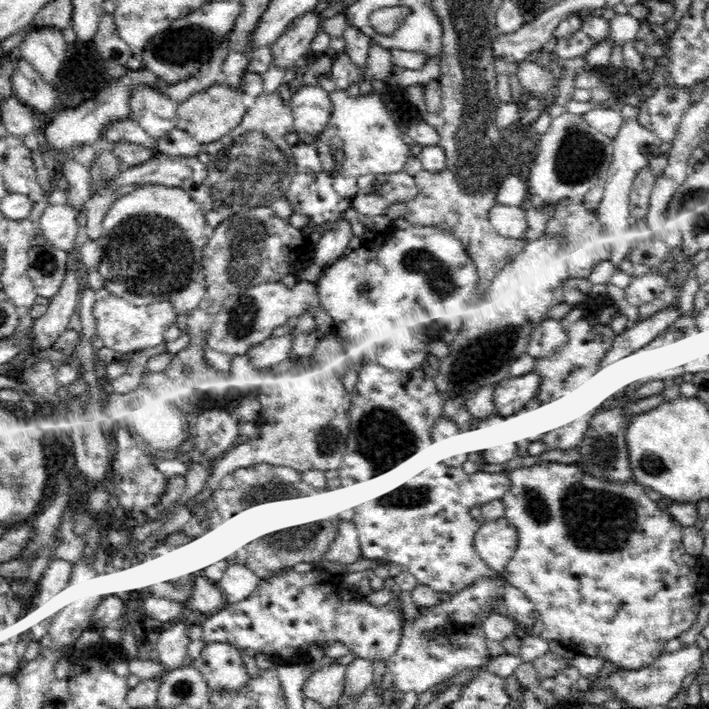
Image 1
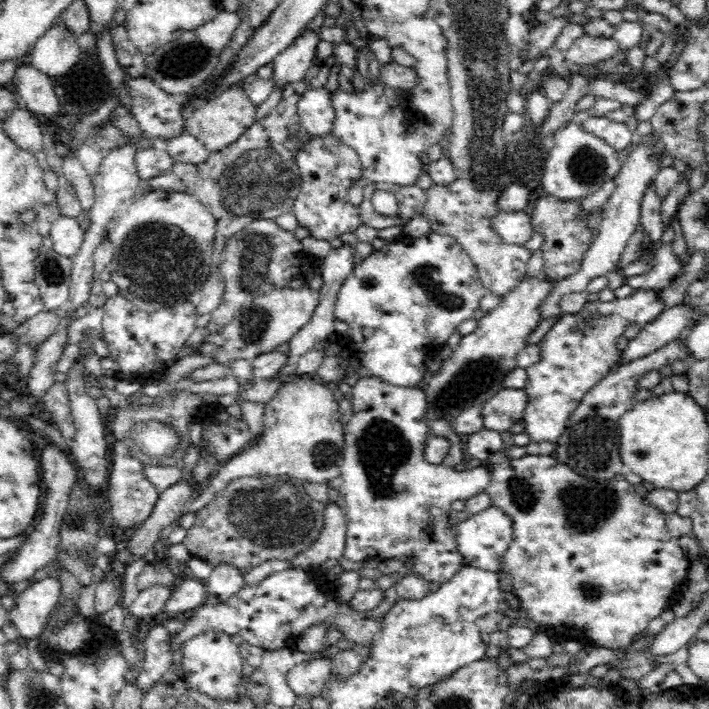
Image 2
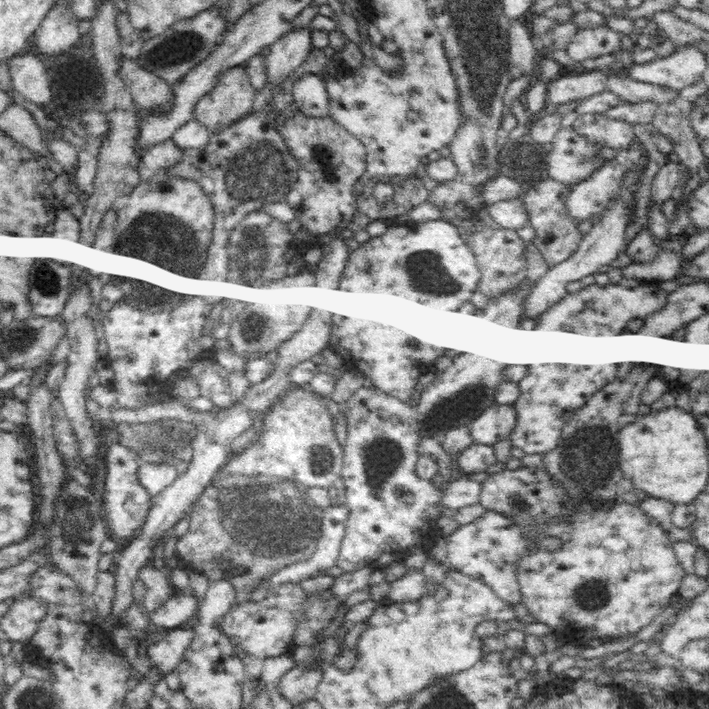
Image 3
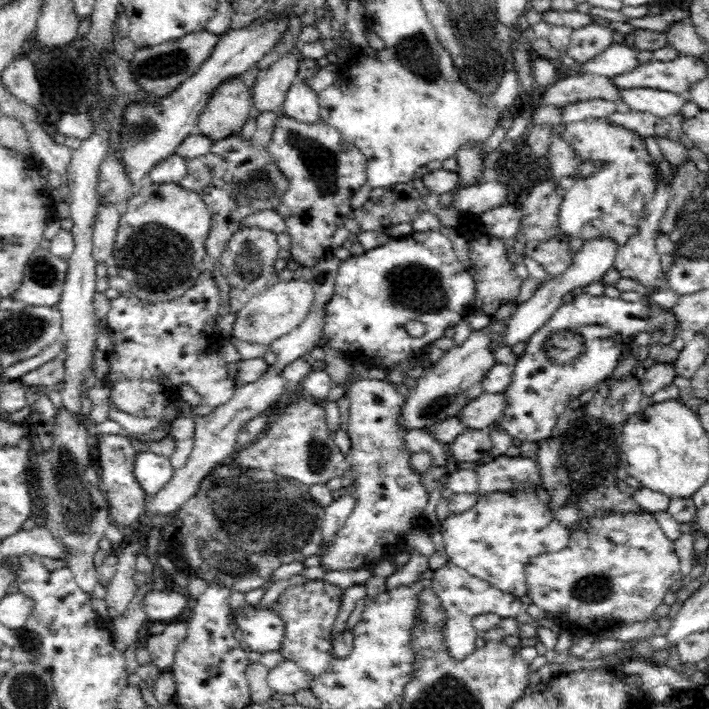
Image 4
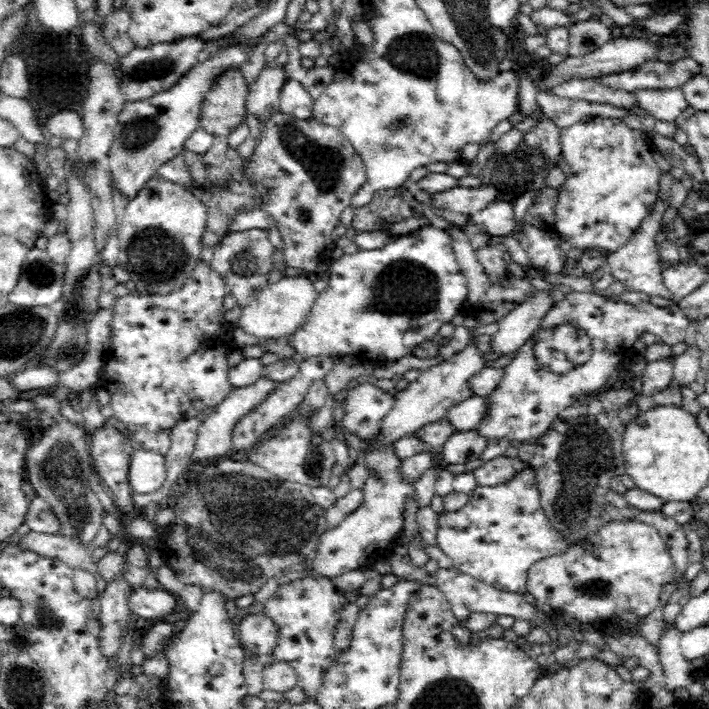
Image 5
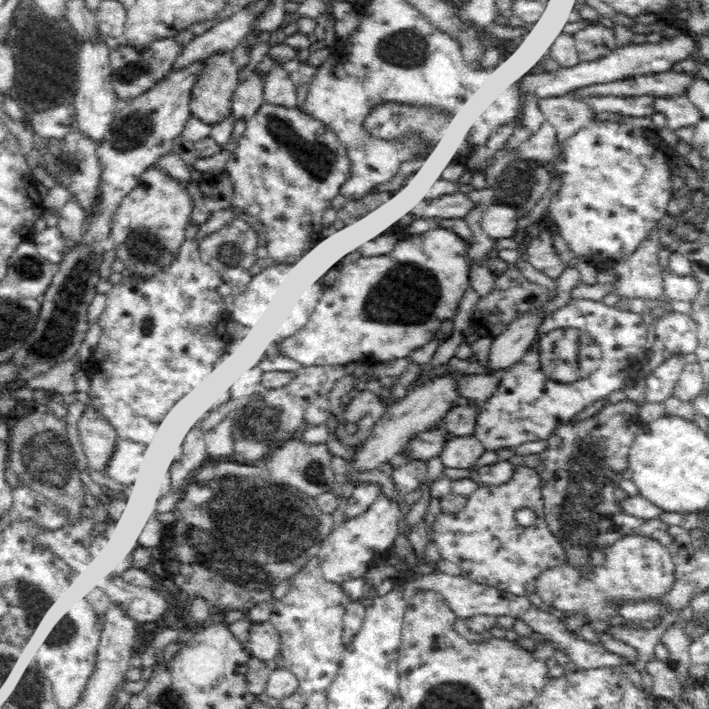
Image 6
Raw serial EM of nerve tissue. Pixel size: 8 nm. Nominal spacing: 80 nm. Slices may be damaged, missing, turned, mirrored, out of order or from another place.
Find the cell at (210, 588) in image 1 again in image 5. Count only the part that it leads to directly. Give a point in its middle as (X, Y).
(145, 603)

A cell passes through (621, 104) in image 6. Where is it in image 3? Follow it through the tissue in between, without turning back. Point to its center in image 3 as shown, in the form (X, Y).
(569, 89)

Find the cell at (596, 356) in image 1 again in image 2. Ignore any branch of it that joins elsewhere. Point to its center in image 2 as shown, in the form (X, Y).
(579, 350)

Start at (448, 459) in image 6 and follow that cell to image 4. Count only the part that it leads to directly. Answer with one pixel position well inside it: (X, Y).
(472, 445)

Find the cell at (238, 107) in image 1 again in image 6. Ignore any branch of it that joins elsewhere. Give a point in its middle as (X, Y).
(210, 98)

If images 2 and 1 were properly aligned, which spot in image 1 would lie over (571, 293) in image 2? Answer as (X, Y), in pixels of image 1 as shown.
(572, 280)

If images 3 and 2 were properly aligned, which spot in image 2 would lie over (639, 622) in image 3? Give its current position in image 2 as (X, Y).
(640, 617)

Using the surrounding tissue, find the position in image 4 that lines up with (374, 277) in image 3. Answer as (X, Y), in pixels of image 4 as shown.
(372, 290)

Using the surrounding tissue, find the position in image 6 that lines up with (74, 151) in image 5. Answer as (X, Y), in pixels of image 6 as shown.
(69, 147)

